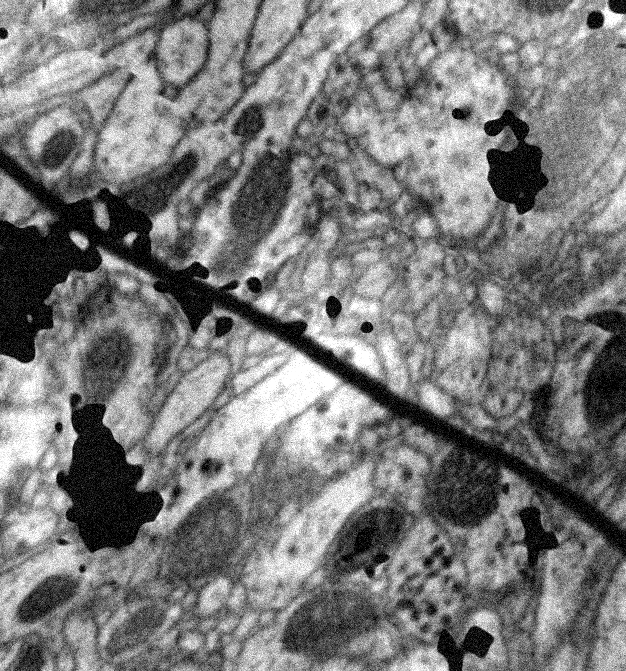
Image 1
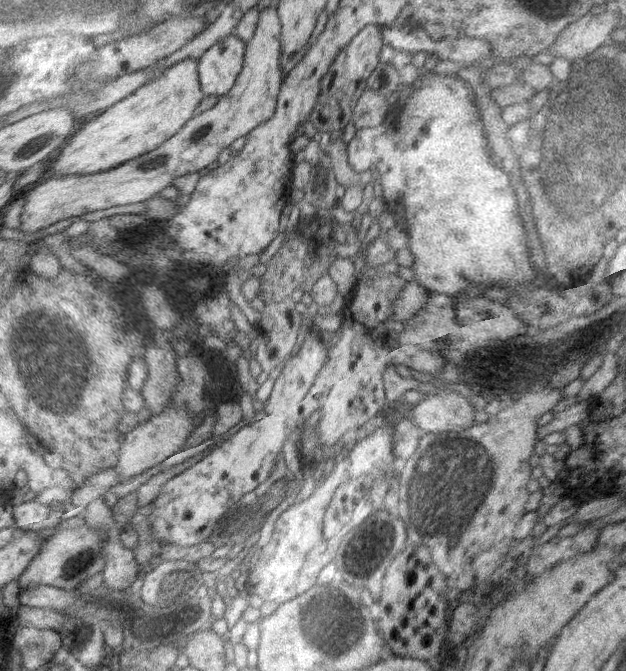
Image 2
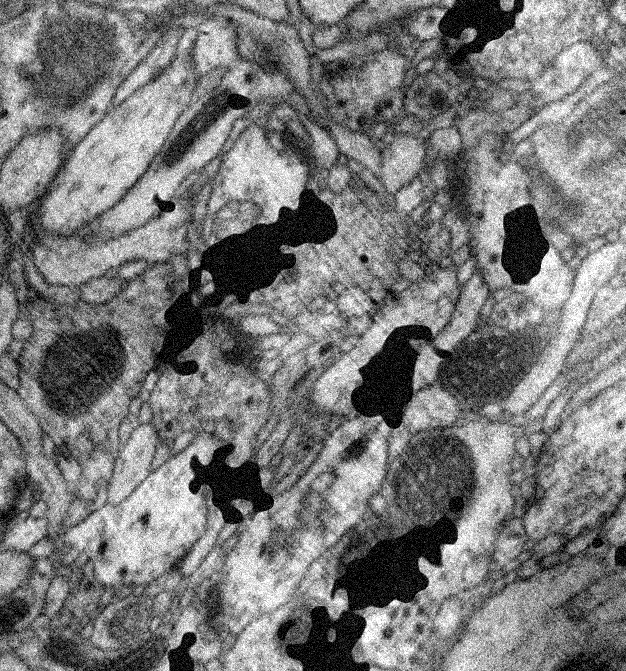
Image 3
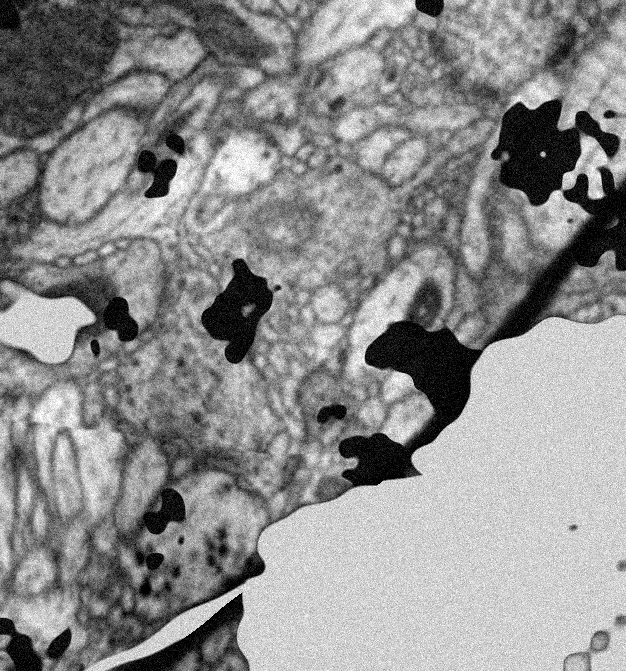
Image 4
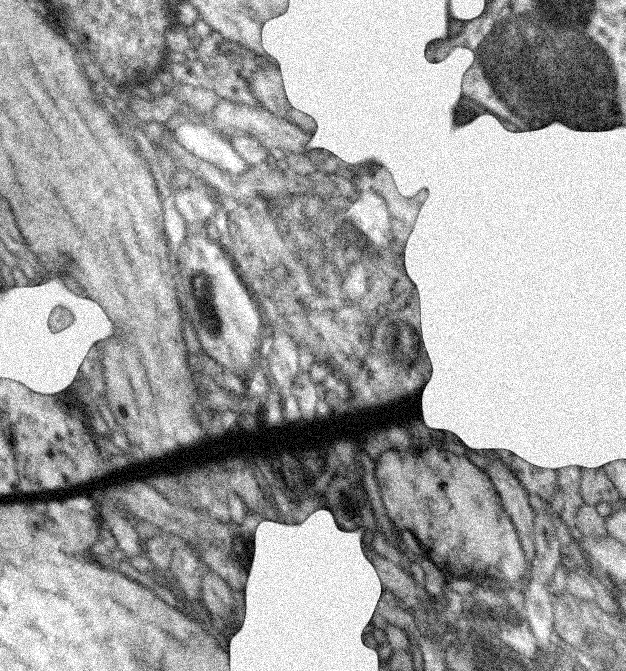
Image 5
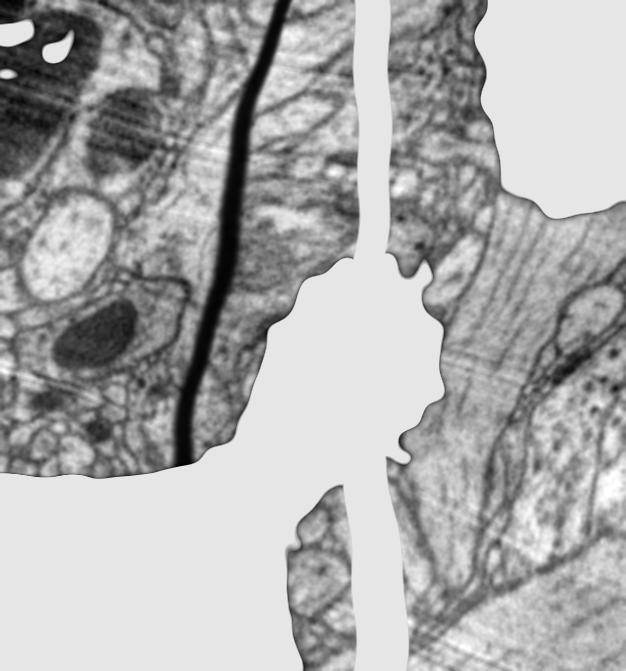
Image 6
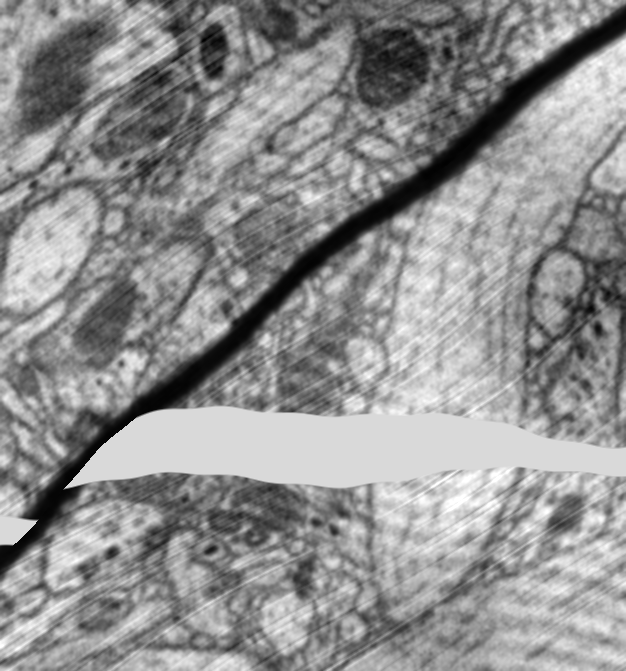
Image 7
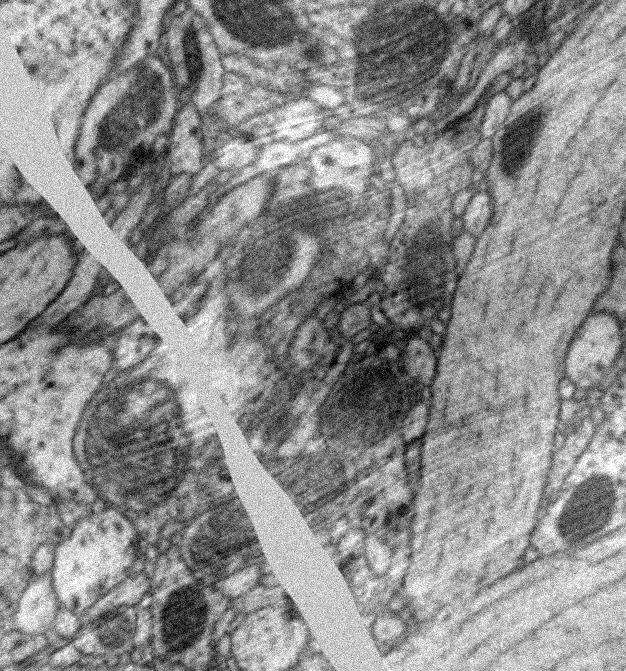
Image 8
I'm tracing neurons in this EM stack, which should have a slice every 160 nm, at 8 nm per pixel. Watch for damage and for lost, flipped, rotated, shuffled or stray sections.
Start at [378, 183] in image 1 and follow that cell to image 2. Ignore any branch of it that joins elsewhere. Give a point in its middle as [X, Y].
[338, 152]

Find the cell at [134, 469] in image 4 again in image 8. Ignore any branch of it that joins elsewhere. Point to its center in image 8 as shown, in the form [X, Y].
[38, 611]

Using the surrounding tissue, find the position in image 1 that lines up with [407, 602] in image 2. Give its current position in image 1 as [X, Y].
[413, 589]

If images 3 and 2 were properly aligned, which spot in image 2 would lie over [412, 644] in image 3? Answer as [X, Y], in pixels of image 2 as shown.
[416, 634]

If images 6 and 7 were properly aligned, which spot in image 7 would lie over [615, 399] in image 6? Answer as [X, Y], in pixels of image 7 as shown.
[625, 387]

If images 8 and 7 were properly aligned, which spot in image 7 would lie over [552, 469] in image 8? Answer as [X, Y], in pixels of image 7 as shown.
[532, 477]

